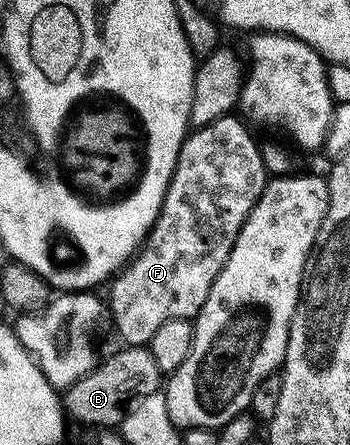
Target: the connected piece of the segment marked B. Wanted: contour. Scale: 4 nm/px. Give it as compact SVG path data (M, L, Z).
M120 347L120 352L112 354L108 360L100 359L93 371L85 374L73 386L62 393L63 411L72 421L79 424L92 424L95 428L118 429L123 420L123 413L131 401L145 394L160 391L165 384L165 373L159 369L150 347Z

